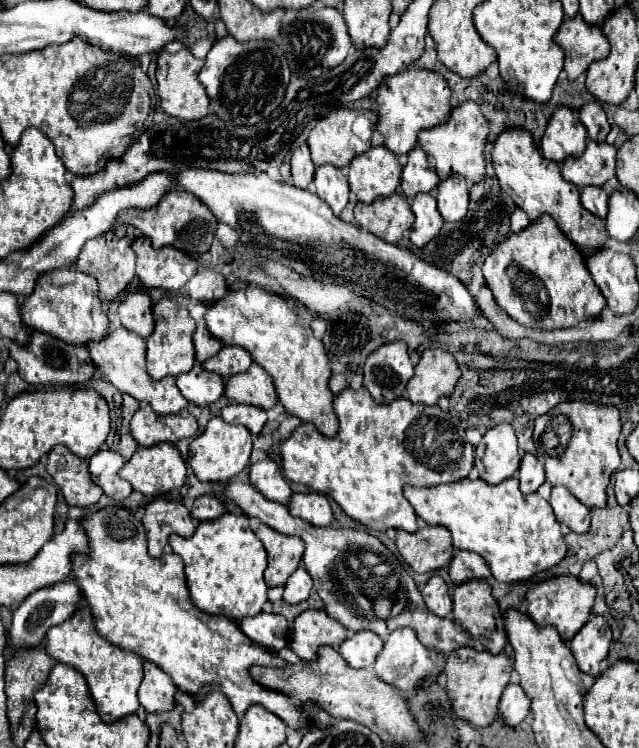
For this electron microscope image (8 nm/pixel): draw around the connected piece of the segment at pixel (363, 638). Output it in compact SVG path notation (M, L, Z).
M361 630L351 634L345 640L345 644L341 644L339 652L351 668L371 668L381 650L383 650L383 640L375 636L375 632Z

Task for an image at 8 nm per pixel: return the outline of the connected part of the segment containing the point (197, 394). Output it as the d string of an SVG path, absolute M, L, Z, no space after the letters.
M197 362L187 374L177 376L177 388L189 402L207 406L223 396L223 378L205 372Z

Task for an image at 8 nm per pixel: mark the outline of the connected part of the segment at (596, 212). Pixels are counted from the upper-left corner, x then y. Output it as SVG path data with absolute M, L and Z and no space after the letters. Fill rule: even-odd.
M583 188L581 190L583 208L589 210L597 218L607 216L607 200L609 200L609 196L605 194L603 188Z

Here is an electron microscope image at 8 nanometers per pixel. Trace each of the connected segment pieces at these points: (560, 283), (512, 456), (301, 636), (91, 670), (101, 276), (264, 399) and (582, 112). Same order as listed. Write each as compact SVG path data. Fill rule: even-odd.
M551 216L531 222L525 230L497 244L483 262L483 276L495 302L527 328L573 328L579 322L597 318L605 308L605 298L593 284L583 254L553 224Z
M509 424L493 426L485 432L481 444L485 444L483 456L479 458L483 464L483 470L479 476L487 484L499 484L507 478L511 478L519 470L519 450L517 450L517 438L515 430Z
M305 610L291 624L291 650L305 662L317 658L321 646L337 648L347 638L347 628L323 610Z
M83 604L69 620L53 626L47 632L47 652L57 662L73 666L85 676L103 722L115 722L127 714L137 712L137 690L143 680L143 660L129 652L121 652L121 648L109 644L103 636L99 636L93 624L91 608L87 604Z
M113 230L107 232L105 236L93 238L85 244L85 248L79 254L79 260L75 264L75 268L79 272L85 274L93 274L99 282L99 298L107 304L113 298L119 296L119 292L123 292L127 288L127 284L133 280L135 276L135 254L131 250L135 236L115 236Z
M251 364L247 372L229 376L225 380L225 396L237 404L251 404L269 410L277 404L271 376L259 364Z
M587 102L579 108L579 120L587 128L587 138L603 142L609 134L609 122L599 102Z

